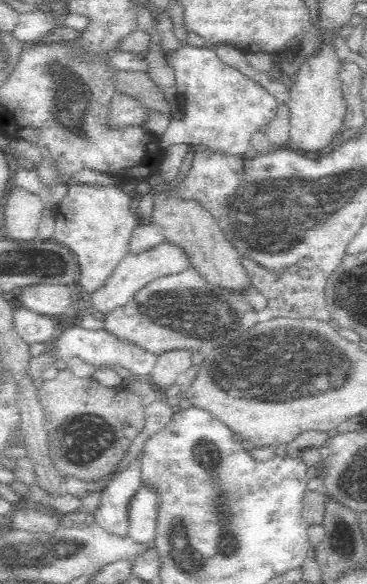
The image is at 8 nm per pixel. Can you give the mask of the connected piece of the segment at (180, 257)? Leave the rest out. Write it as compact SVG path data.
M163 243L161 247L157 249L149 249L147 253L139 253L139 255L127 255L119 265L117 269L113 271L113 275L105 281L105 285L91 293L89 297L85 297L83 303L89 303L93 309L97 309L99 313L103 315L109 315L113 313L115 309L119 307L125 307L131 299L135 299L135 295L147 287L151 281L159 279L159 277L167 277L167 275L177 275L177 273L183 273L185 269L189 267L189 261L185 259L185 255L171 243Z

